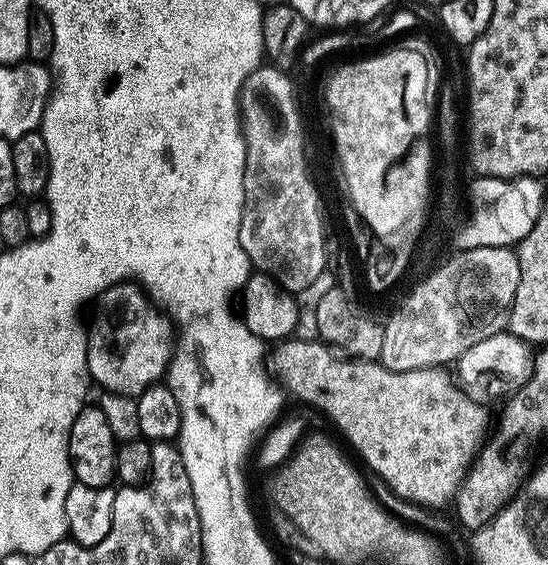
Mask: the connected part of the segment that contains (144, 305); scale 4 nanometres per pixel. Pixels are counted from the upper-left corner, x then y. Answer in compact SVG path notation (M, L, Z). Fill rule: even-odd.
M137 284L108 288L98 295L93 310L94 323L89 323L86 336L86 363L90 378L111 394L137 396L155 385L165 375L176 345L170 319Z

